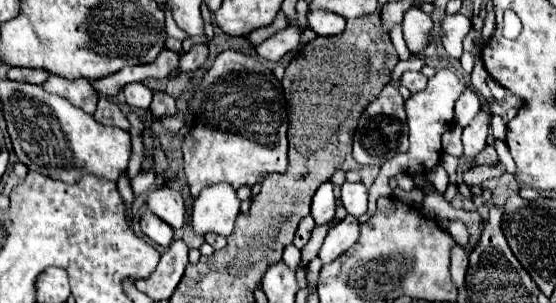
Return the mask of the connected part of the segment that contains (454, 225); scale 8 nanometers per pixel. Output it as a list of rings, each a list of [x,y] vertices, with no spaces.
[[[449,220],[449,234],[457,240],[459,246],[467,246],[469,244],[469,232],[467,232],[467,226],[459,220]]]

